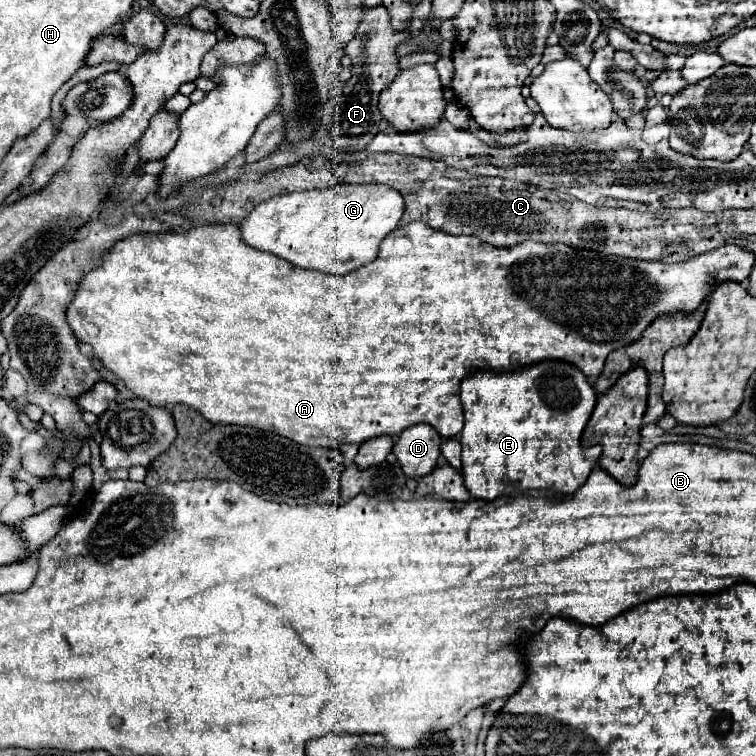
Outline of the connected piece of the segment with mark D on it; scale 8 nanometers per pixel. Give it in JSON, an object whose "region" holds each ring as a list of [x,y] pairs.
{"region":[[[417,424],[403,430],[393,446],[393,454],[397,456],[401,470],[407,478],[423,478],[431,474],[441,456],[443,440],[435,432],[435,428],[427,424]]]}

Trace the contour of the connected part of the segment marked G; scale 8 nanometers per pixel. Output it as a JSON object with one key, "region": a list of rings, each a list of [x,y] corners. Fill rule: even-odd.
{"region":[[[335,186],[315,192],[293,192],[287,196],[275,196],[259,204],[251,216],[241,224],[241,238],[247,246],[271,252],[283,260],[289,260],[293,266],[311,268],[329,274],[349,274],[355,268],[361,268],[373,262],[379,254],[379,244],[383,238],[393,232],[403,216],[405,202],[403,196],[389,186]]]}

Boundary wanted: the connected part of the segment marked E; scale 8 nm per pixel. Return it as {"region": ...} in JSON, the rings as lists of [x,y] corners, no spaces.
{"region":[[[557,360],[539,362],[515,372],[473,372],[461,384],[461,402],[465,410],[463,444],[463,480],[475,500],[491,502],[499,496],[523,494],[525,490],[553,490],[573,494],[585,484],[601,456],[599,446],[581,446],[581,432],[595,408],[597,394],[587,378],[575,368]]]}

